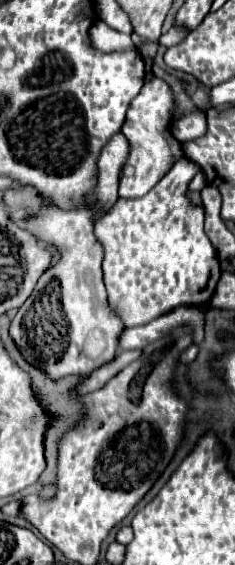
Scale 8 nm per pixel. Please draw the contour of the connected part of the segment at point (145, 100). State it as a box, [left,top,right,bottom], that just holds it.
[118,75,184,197]

